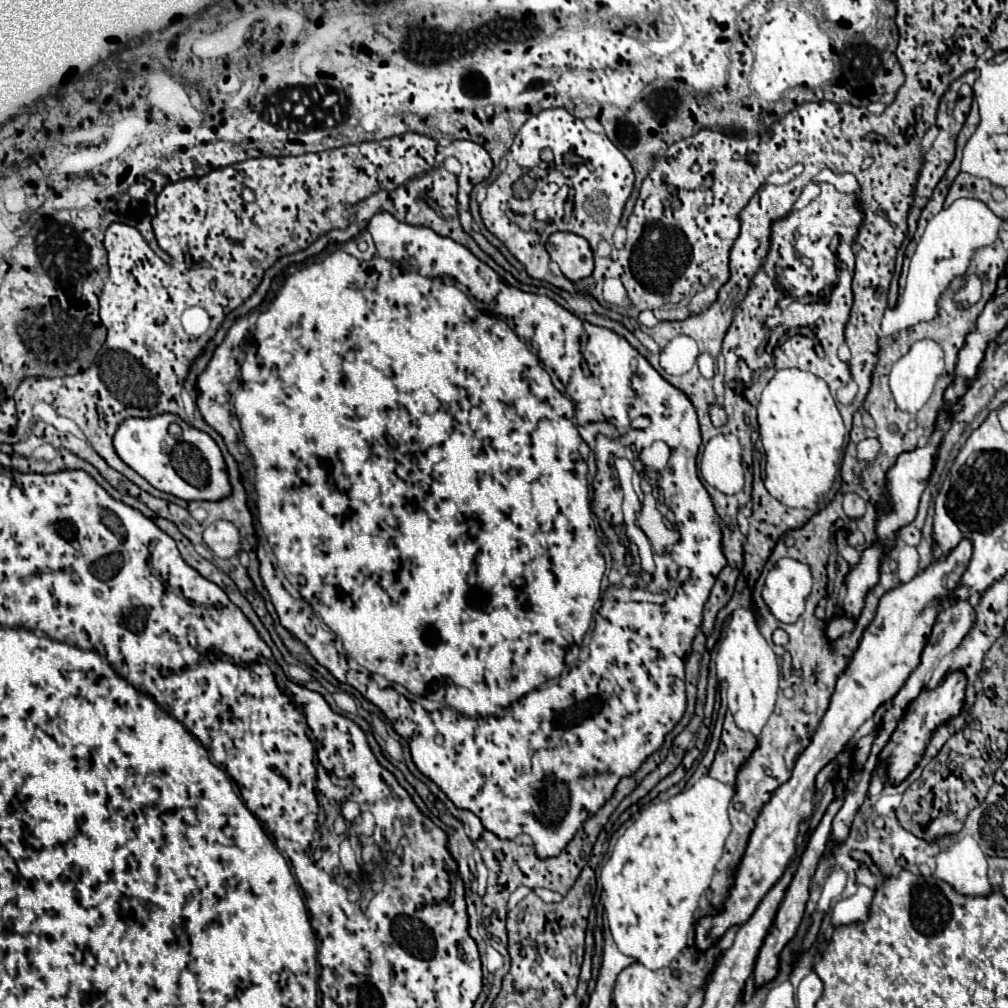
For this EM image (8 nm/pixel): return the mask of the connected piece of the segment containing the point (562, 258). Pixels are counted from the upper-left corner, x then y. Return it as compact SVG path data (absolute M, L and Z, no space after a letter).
M554 232L546 242L546 250L572 282L590 276L594 270L590 244L574 232Z

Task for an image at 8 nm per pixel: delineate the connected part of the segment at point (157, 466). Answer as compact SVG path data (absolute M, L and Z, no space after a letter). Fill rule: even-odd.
M158 414L154 418L126 418L126 422L122 422L122 426L118 426L118 430L114 434L114 448L116 448L116 454L134 472L138 472L154 488L158 488L166 494L174 494L184 500L220 500L230 494L230 482L228 482L224 458L222 458L222 452L216 446L216 442L206 432L186 424L176 414ZM174 422L182 428L180 440L174 440L174 436L170 434L170 424L174 424Z

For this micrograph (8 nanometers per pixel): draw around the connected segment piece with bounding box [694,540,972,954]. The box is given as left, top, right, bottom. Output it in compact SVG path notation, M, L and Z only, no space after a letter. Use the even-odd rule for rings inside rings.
M962 540L946 560L932 562L908 584L900 584L898 588L882 596L878 612L870 626L864 630L858 650L852 654L846 670L838 676L836 690L830 698L830 706L822 722L818 724L812 742L794 764L792 778L780 784L772 792L772 798L760 810L748 846L740 858L738 870L734 872L734 884L722 904L722 910L712 916L702 916L696 922L694 948L698 954L704 954L710 946L714 946L714 942L718 942L732 926L742 926L752 916L766 892L782 878L796 852L796 838L800 834L800 828L812 814L816 798L816 774L844 750L844 746L852 740L854 732L864 724L864 720L872 718L878 706L892 700L894 694L904 686L908 674L920 662L920 652L932 632L938 606L958 586L970 562L970 556L972 544L968 540Z

